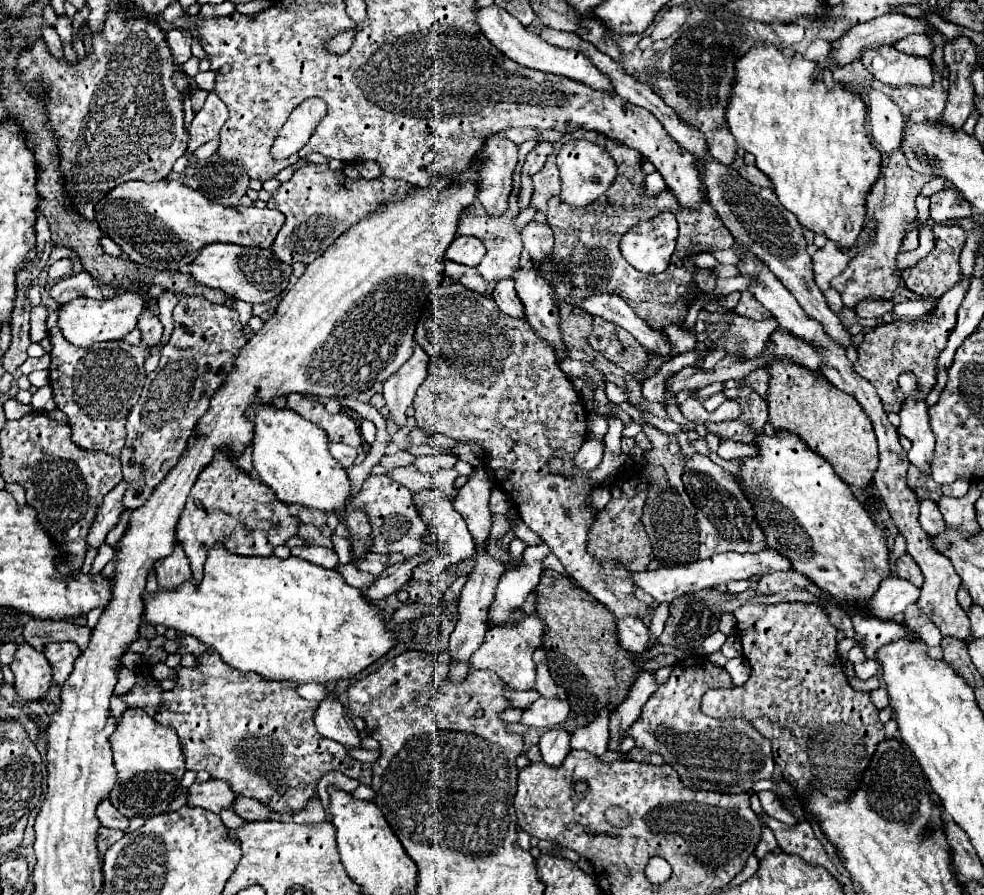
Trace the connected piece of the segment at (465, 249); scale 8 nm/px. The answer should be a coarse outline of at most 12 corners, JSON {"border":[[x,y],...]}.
{"border":[[456,236],[446,258],[478,266],[484,242],[476,236]]}

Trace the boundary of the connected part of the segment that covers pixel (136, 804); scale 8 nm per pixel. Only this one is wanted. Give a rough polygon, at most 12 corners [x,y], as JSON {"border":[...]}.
{"border":[[128,708],[110,736],[126,818],[164,814],[184,792],[172,728]]}

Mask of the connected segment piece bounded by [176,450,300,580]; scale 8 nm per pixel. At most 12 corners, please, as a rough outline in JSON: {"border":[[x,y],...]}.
{"border":[[218,450],[200,472],[176,538],[200,580],[222,542],[272,556],[300,518]]}

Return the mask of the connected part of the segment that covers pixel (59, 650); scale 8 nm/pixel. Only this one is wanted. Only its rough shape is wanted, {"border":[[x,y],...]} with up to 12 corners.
{"border":[[50,642],[44,656],[52,684],[40,702],[58,708],[62,686],[80,650],[74,642]]}

